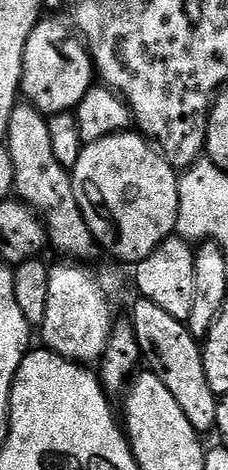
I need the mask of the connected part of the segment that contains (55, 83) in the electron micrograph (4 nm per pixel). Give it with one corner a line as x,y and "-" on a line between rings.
41,19
34,26
30,38
26,38
22,54
20,92
27,103
33,104
47,117
75,110
78,102
82,102
94,87
92,55
88,53
88,46
73,31
69,21
64,20

